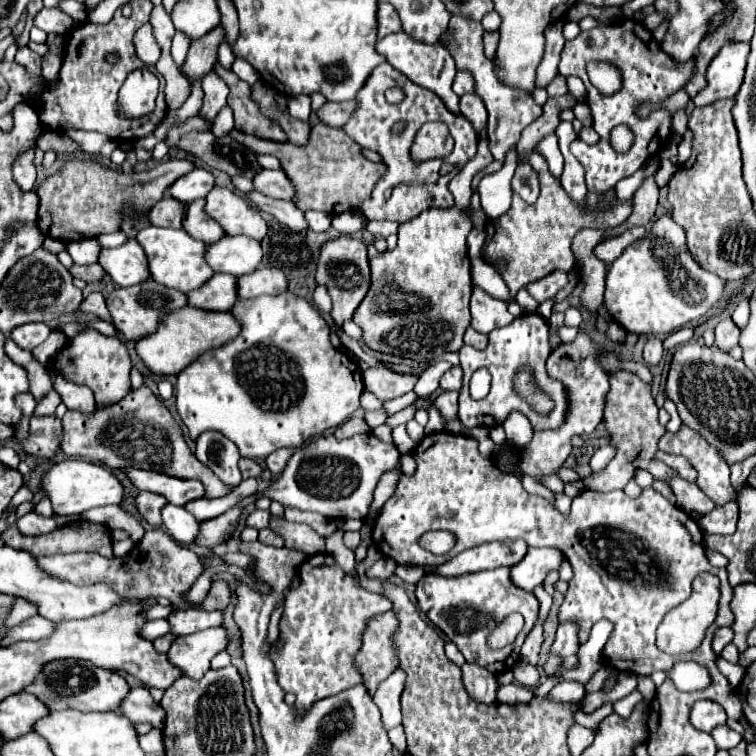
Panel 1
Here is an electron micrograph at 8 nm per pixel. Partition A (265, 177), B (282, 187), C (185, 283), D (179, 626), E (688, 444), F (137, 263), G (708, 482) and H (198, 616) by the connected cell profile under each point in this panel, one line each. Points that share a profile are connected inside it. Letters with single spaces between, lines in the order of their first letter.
A B
C
D H
E G
F

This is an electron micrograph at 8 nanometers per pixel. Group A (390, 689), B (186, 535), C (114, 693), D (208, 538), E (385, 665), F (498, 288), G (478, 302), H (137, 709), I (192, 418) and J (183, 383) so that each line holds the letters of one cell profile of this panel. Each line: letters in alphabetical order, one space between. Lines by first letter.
A
B
C
D
E
F
G
H
I J

